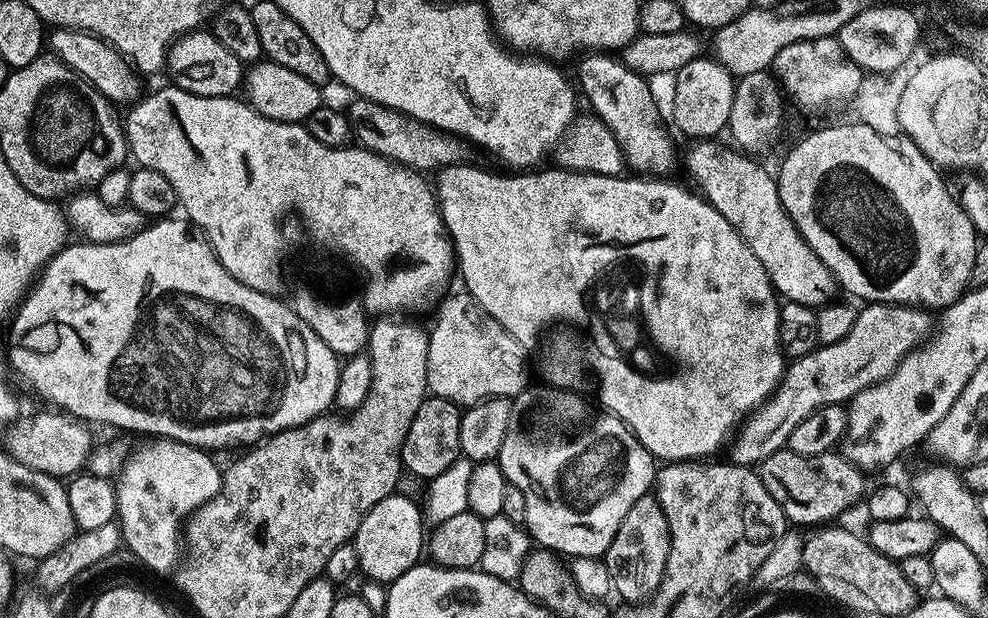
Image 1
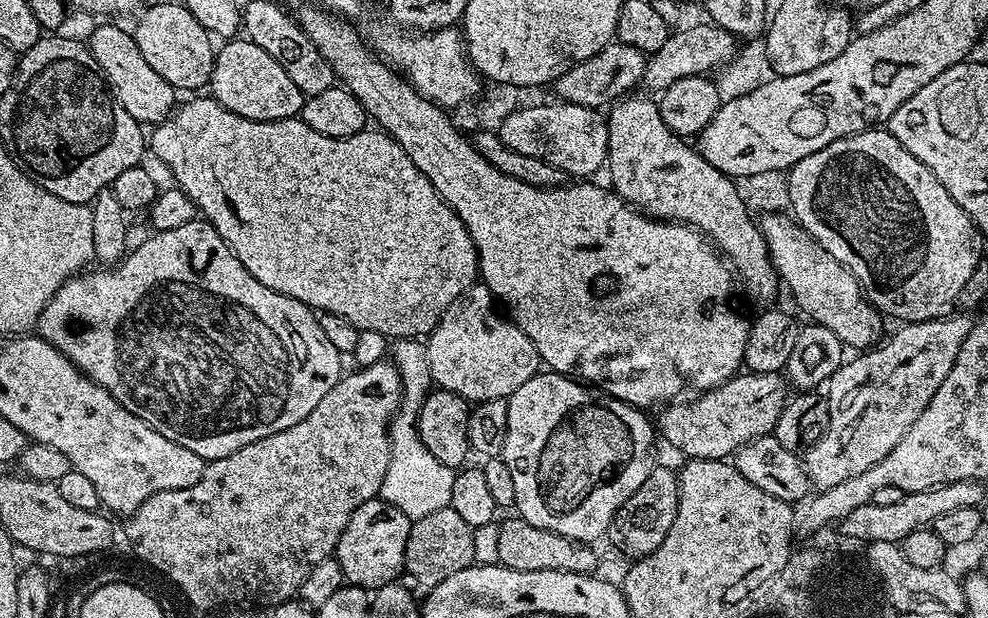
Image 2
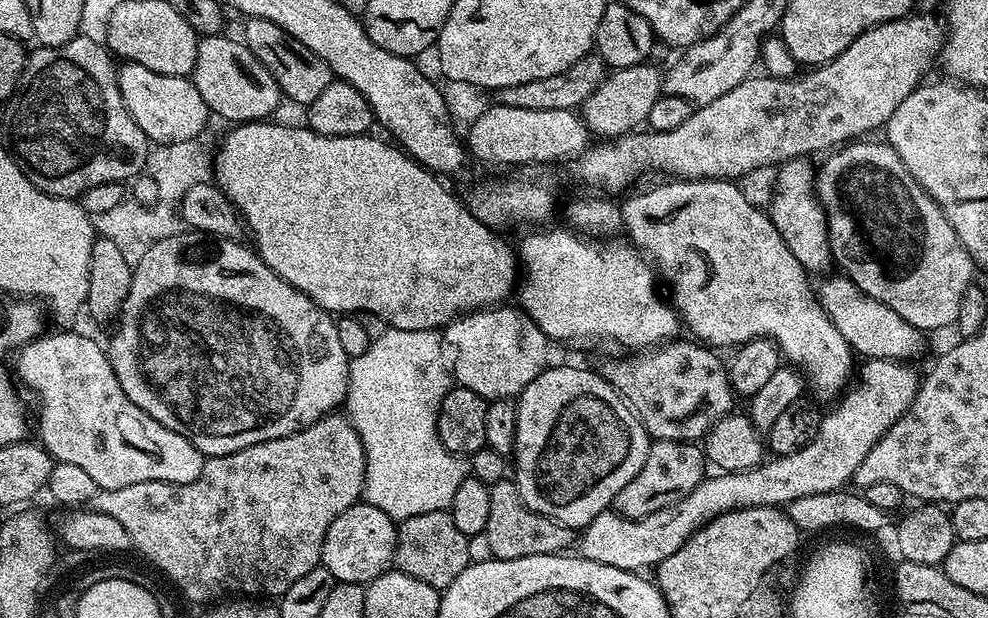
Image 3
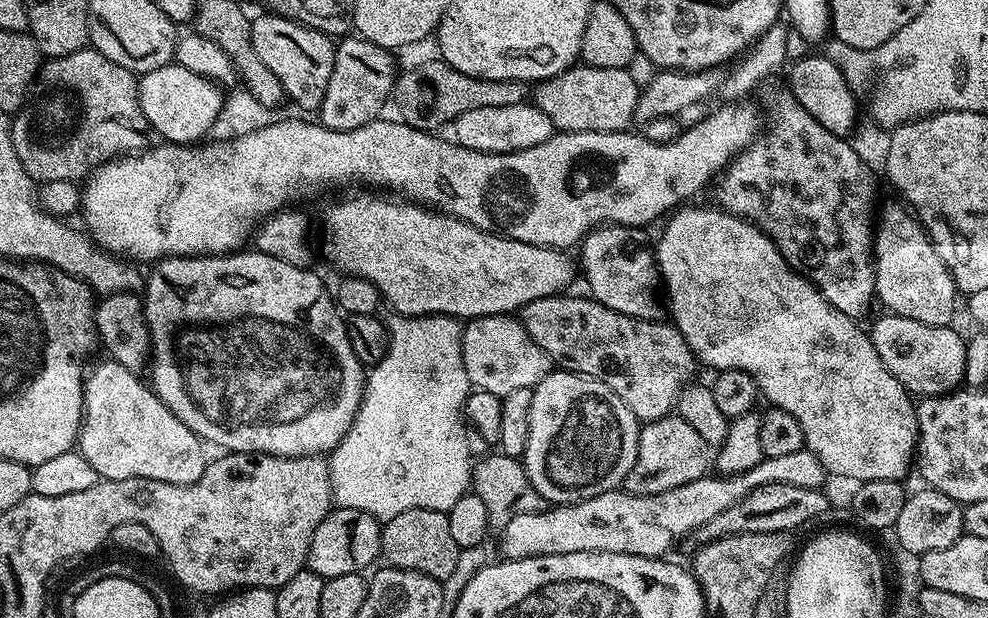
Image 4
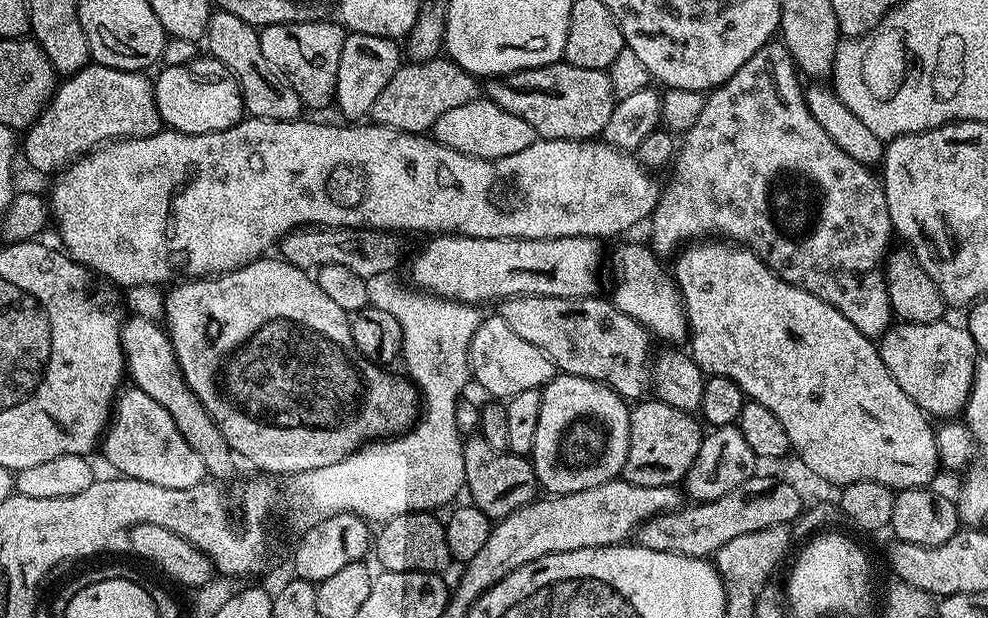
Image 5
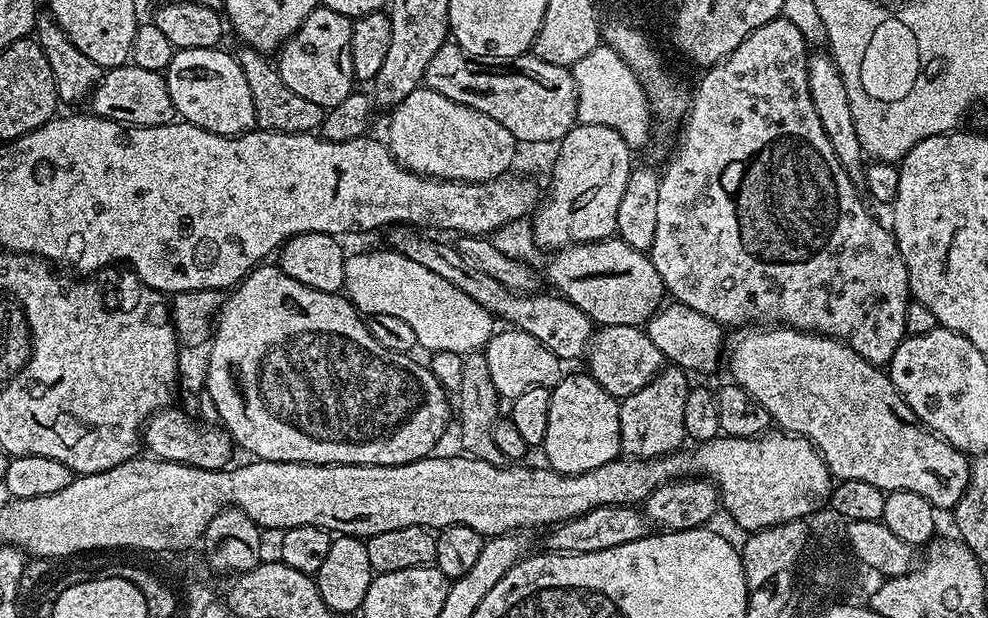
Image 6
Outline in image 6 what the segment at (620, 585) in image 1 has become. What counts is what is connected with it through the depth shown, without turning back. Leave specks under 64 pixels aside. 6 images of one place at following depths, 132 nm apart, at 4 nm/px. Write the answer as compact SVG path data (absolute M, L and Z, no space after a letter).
M665 366L638 394L630 394L620 406L620 451L634 460L669 456L685 447L684 415L690 387L689 373L683 368Z

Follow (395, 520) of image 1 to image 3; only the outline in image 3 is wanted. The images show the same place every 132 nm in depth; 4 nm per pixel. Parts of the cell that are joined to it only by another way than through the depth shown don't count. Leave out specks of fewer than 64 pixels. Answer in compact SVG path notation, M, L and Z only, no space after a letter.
M357 502L330 522L322 542L320 564L339 583L369 585L393 567L396 558L397 521L391 520L378 506Z

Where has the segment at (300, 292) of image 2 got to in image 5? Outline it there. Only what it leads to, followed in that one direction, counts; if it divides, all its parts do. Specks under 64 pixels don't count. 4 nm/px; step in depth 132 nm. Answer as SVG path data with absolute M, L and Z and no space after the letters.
M437 235L412 270L425 289L452 300L476 304L490 296L571 296L595 293L601 241L594 236L563 236L553 240L499 240Z

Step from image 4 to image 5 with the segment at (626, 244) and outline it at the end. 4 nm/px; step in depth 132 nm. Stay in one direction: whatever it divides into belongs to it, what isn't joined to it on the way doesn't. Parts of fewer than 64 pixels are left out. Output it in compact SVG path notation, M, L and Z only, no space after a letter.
M647 243L628 244L620 254L624 269L620 272L620 282L610 299L622 314L634 318L645 332L656 336L668 346L680 346L689 339L688 314L684 309L684 299L677 286L673 273L660 265L661 257L653 252Z

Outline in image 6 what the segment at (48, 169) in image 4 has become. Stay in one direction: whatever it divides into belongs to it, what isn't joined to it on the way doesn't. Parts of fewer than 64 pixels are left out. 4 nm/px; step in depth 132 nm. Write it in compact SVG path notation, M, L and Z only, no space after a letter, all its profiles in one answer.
M127 63L121 68L107 69L96 83L90 97L91 115L113 120L130 128L157 128L177 119L174 102L170 102L168 81L154 70L142 70L142 66Z

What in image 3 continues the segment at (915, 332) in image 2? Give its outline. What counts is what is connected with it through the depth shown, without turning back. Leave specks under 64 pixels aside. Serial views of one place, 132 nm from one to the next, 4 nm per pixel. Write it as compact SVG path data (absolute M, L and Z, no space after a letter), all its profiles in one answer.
M865 359L864 364L859 365L854 376L854 383L831 405L829 412L825 411L822 416L820 433L808 443L802 450L798 450L789 456L773 455L765 459L759 468L742 470L741 472L726 472L712 474L700 481L700 485L690 494L683 496L678 502L650 514L646 518L631 520L620 516L615 510L609 510L598 514L594 522L590 522L579 533L578 552L588 560L602 562L606 566L618 566L618 570L639 573L640 568L655 569L674 550L678 550L691 538L698 529L704 527L714 518L718 518L727 512L733 512L739 508L778 508L794 502L794 498L806 498L806 494L826 494L843 489L844 484L855 477L858 466L862 466L862 458L874 450L874 446L911 409L916 389L920 387L921 373L912 369L911 363L902 360L870 360Z

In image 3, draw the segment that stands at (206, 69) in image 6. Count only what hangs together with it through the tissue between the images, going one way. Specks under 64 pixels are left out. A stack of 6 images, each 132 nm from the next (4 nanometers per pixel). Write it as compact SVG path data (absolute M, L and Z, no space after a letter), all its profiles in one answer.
M127 62L119 65L116 77L126 110L130 110L134 122L138 122L153 145L195 140L207 126L209 108L189 77L158 74L141 64Z

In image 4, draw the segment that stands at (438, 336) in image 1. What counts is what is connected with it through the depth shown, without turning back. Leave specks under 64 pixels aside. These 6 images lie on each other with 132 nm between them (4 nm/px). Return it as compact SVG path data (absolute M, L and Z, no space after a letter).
M512 314L480 316L477 320L467 321L462 328L460 349L469 385L501 398L513 390L535 388L554 368L542 346L538 346L538 342L530 338L523 324Z

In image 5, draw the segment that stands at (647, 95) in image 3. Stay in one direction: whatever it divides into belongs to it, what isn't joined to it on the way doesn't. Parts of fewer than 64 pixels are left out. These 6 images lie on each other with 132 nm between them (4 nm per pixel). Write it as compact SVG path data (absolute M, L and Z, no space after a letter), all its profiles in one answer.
M567 62L547 64L541 68L527 68L521 72L509 72L503 78L483 81L482 92L502 110L516 114L525 120L542 140L592 140L603 133L606 122L612 117L614 93L609 77L601 70L579 68Z

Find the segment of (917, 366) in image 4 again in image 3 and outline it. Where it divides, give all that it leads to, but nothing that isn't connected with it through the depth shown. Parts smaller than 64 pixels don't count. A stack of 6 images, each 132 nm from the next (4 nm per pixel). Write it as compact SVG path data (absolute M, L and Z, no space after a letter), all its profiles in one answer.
M843 274L835 275L829 275L827 278L824 278L829 278L829 280L824 280L821 284L818 284L818 299L822 310L826 310L826 314L834 322L834 326L838 326L838 334L842 334L842 338L846 338L846 342L852 347L853 353L857 357L870 360L902 360L912 362L915 361L915 356L923 354L926 336L921 329L910 326L910 322L906 322L906 318L902 318L902 314L894 314L894 310L890 310L890 306L878 302L878 298L870 298L870 294L866 294L847 276Z

